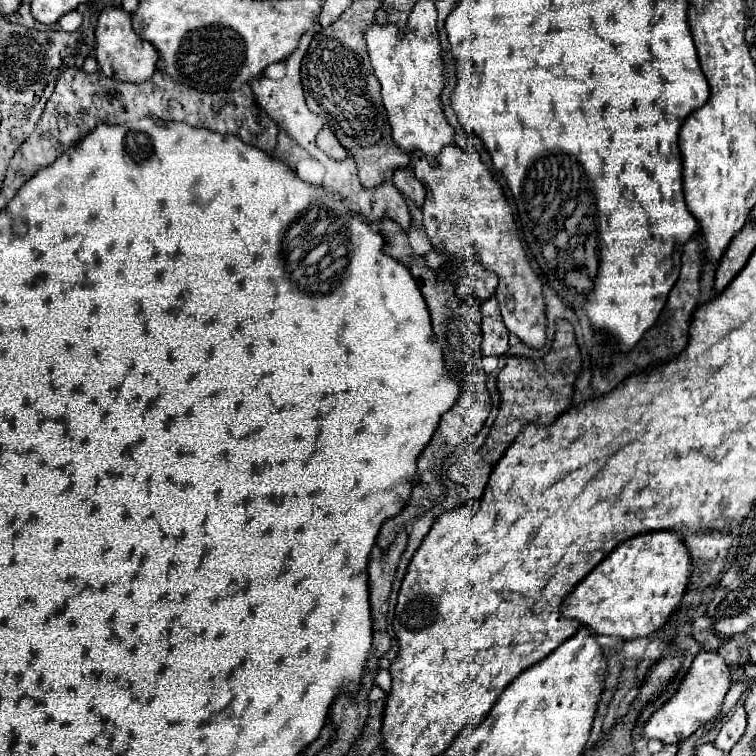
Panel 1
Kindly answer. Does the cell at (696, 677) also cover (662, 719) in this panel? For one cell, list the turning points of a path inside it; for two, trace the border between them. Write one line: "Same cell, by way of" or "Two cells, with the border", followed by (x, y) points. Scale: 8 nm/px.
Same cell, by way of (686, 702)

